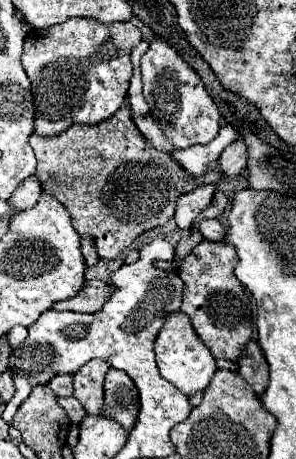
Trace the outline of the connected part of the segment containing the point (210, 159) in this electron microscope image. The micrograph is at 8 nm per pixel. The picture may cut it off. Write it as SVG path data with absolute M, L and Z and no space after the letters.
M224 124L220 128L218 136L212 142L208 142L204 146L200 146L200 144L198 146L190 146L186 150L176 150L176 152L172 152L172 158L188 174L192 174L194 178L198 178L198 176L202 176L208 170L208 166L212 166L216 162L216 158L220 158L222 150L226 146L230 146L236 138L238 138L236 130L232 126L228 126L228 124Z

